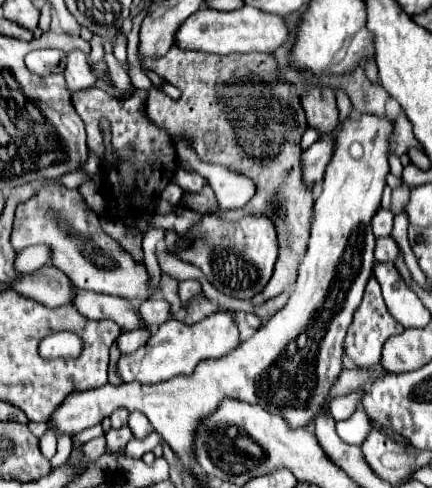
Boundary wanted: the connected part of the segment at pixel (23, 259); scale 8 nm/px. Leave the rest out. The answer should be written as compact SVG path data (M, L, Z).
M38 245L38 247L28 247L24 249L22 253L18 253L16 257L16 269L20 275L26 275L26 273L34 273L34 269L42 267L42 265L48 265L48 249L44 245Z

